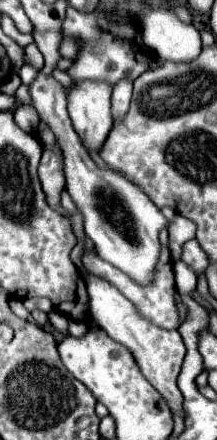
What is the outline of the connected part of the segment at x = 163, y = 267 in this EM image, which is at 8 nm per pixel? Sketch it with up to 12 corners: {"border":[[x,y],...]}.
{"border":[[161,247],[153,279],[135,283],[95,251],[91,275],[107,279],[157,327],[179,329],[173,261]]}

